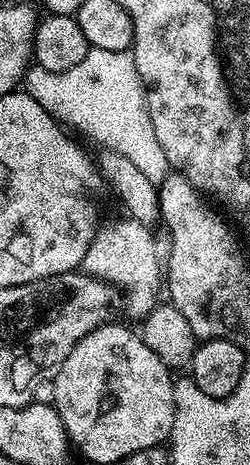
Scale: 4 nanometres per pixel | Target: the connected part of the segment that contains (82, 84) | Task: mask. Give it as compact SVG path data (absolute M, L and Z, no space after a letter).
M90 48L80 63L61 74L52 74L46 68L32 64L22 79L22 86L31 98L38 100L38 104L42 104L42 108L46 108L46 112L65 127L73 131L81 130L90 141L97 142L97 147L118 152L118 156L126 156L126 160L130 160L146 175L146 180L158 184L169 173L166 154L162 152L162 144L158 144L158 136L154 136L154 124L150 124L148 107L144 104L144 85L138 76L131 50L106 52Z

